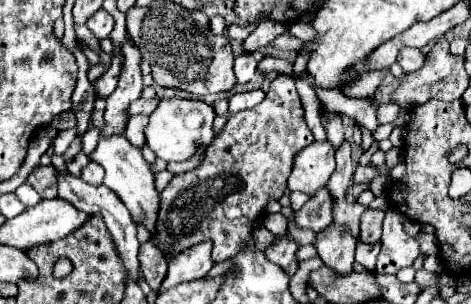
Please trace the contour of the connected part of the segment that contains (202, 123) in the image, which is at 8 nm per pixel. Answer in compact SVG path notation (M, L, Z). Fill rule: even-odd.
M162 99L156 111L150 115L150 123L146 127L148 147L156 153L156 157L164 161L186 161L196 153L200 145L206 145L214 139L212 123L216 119L214 107L204 101L190 99Z

